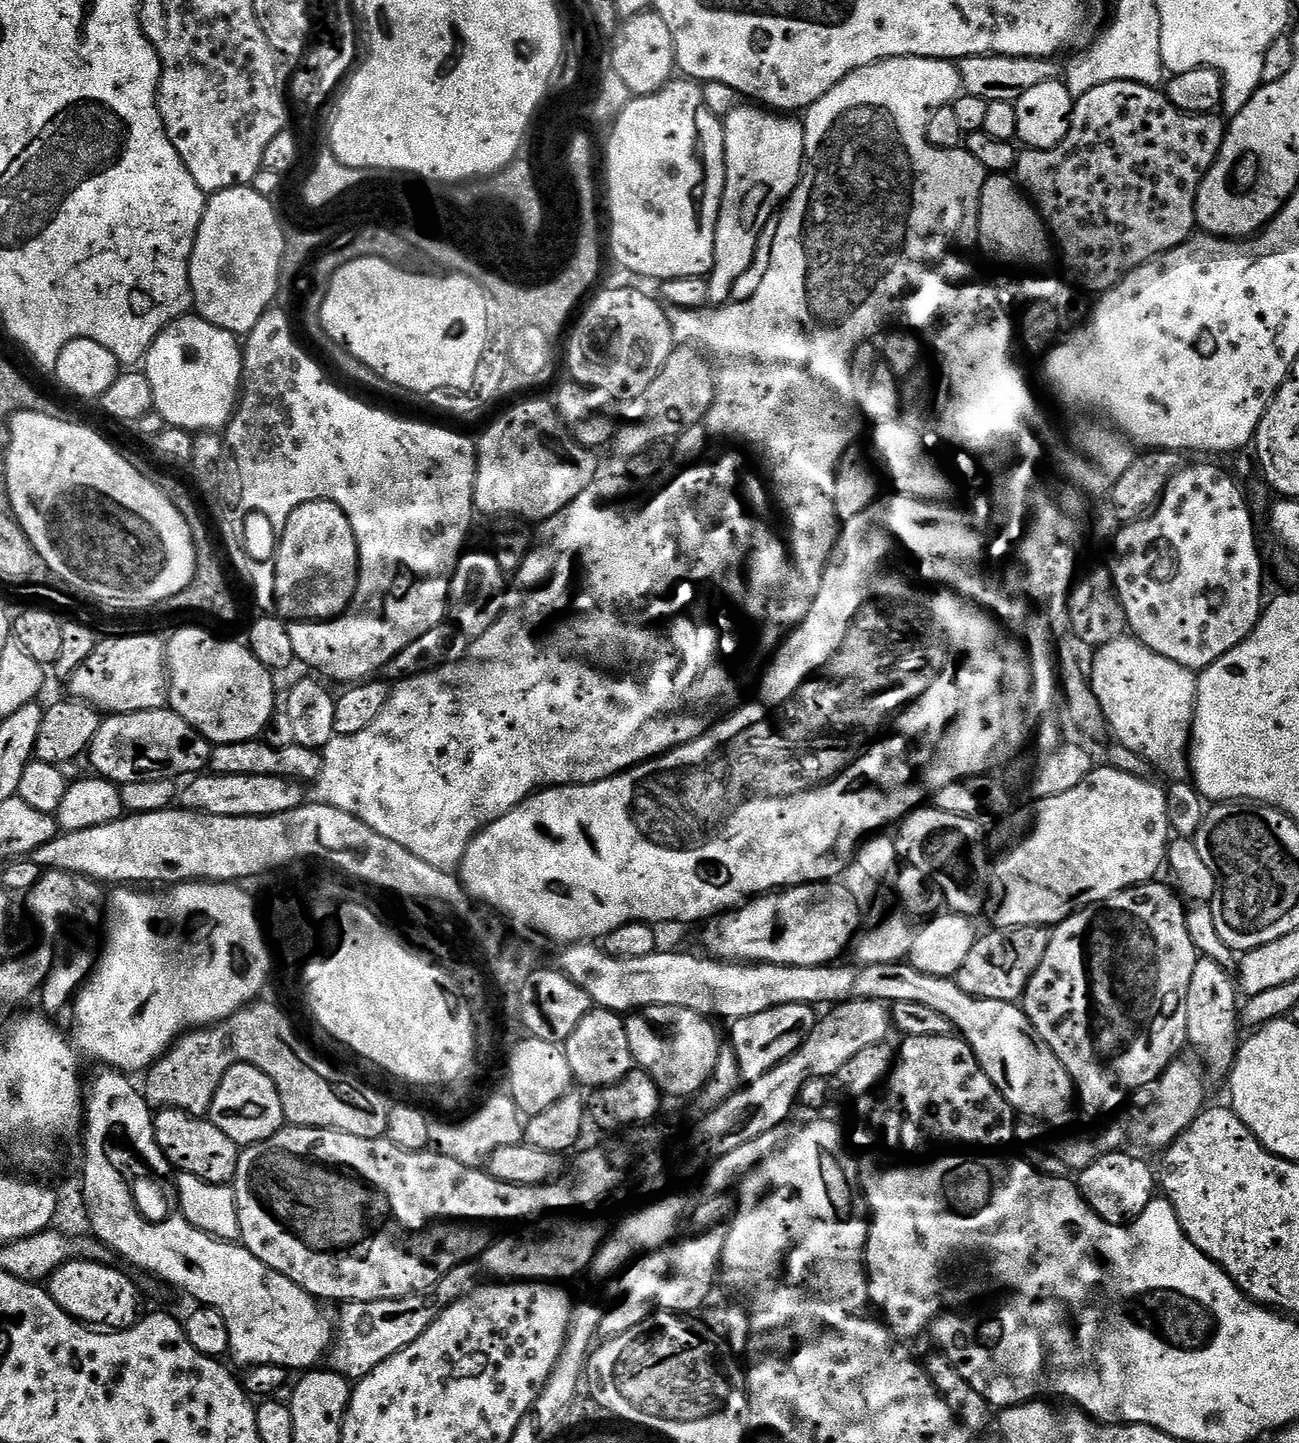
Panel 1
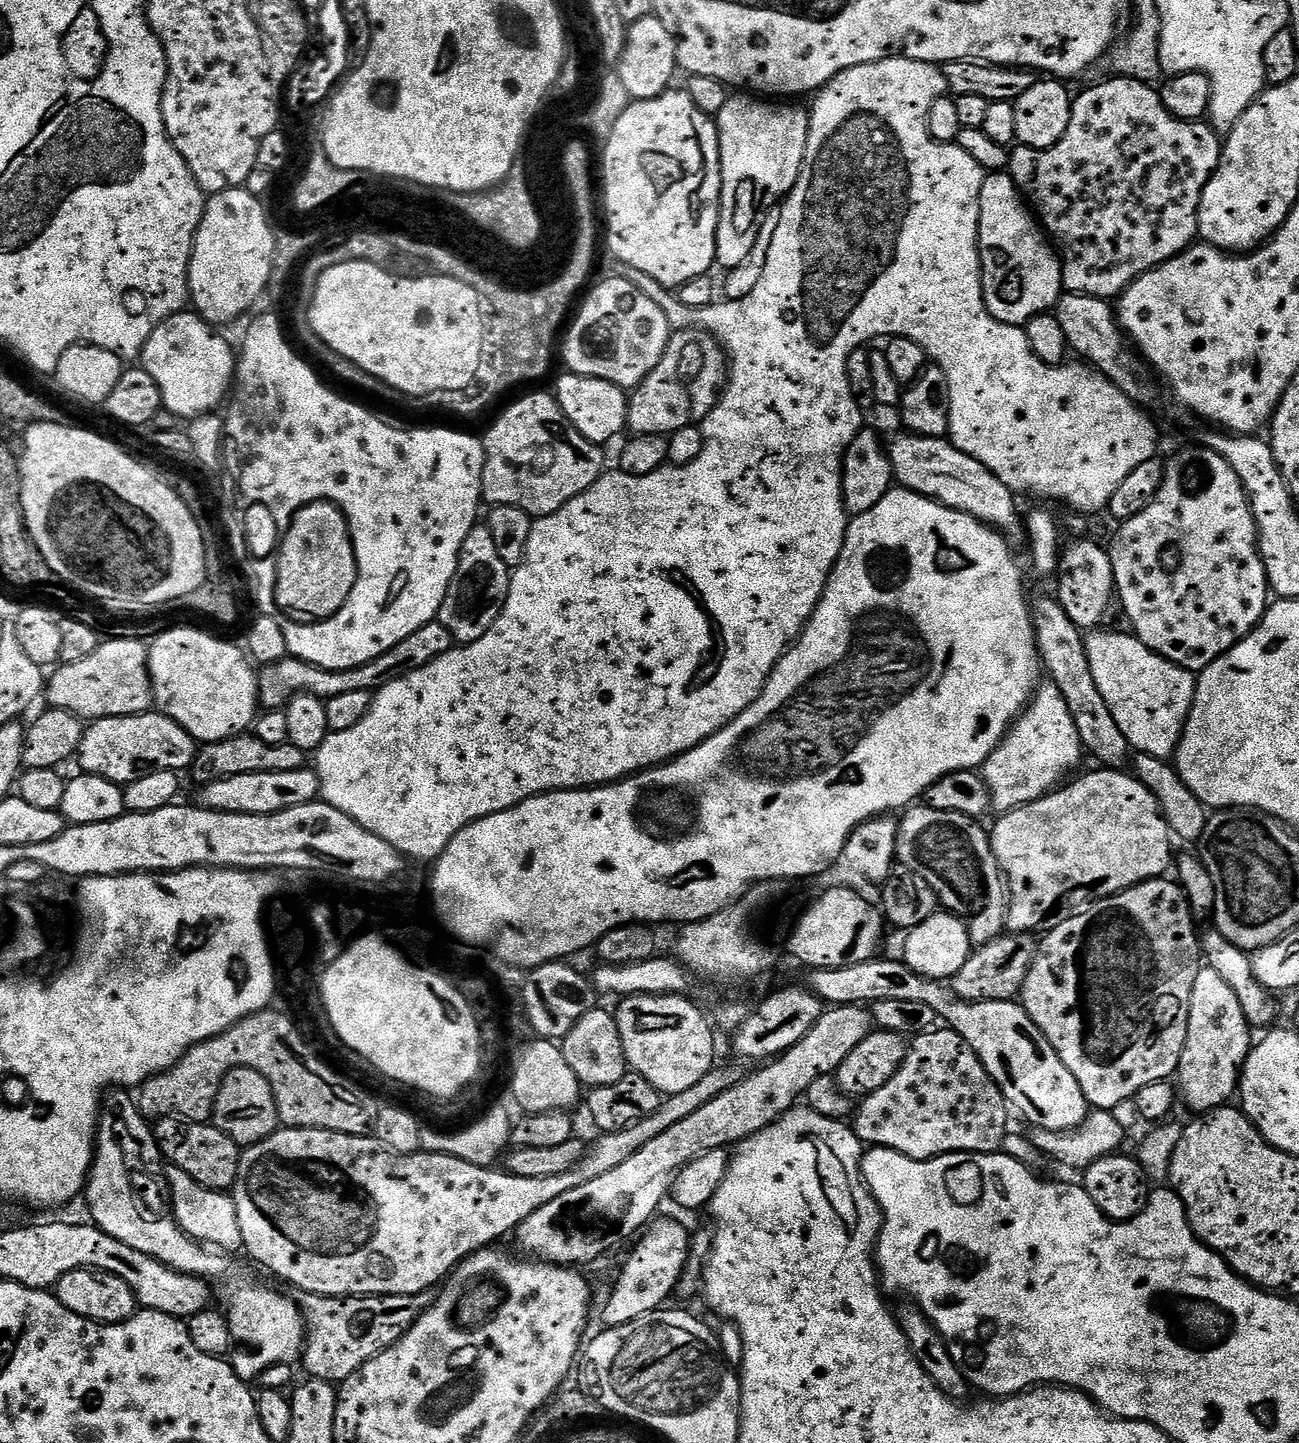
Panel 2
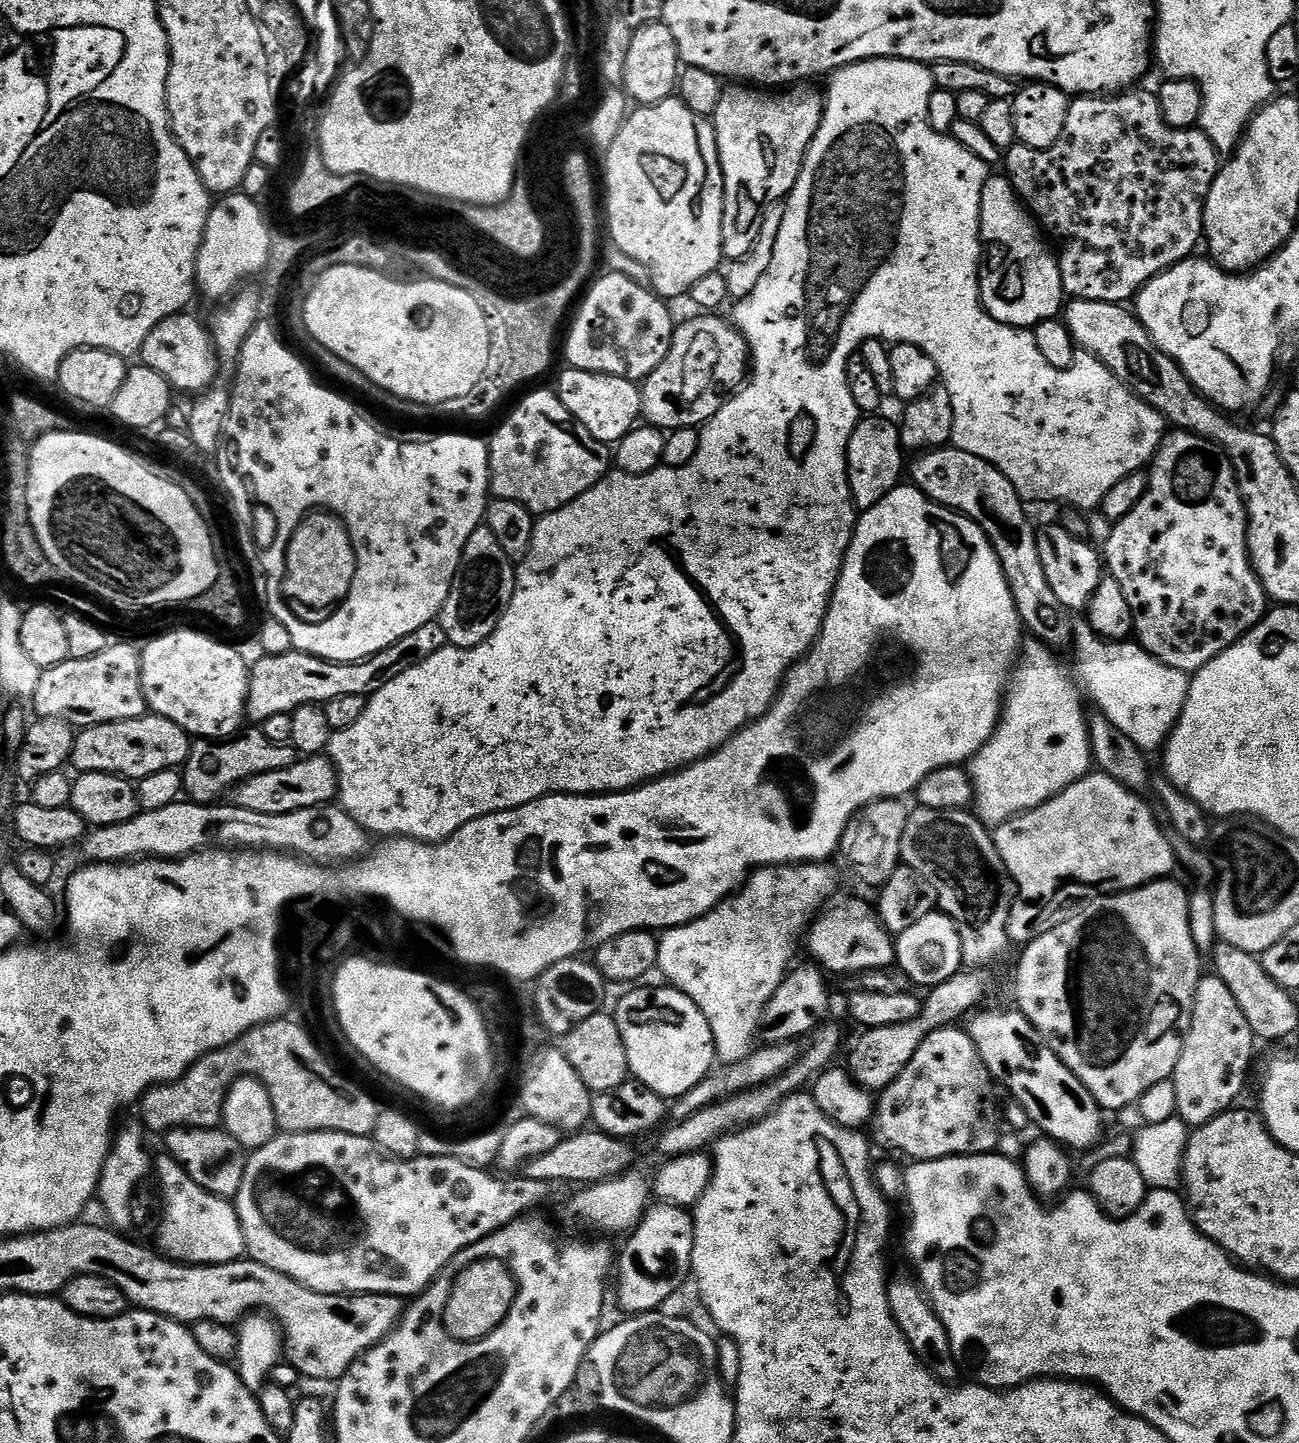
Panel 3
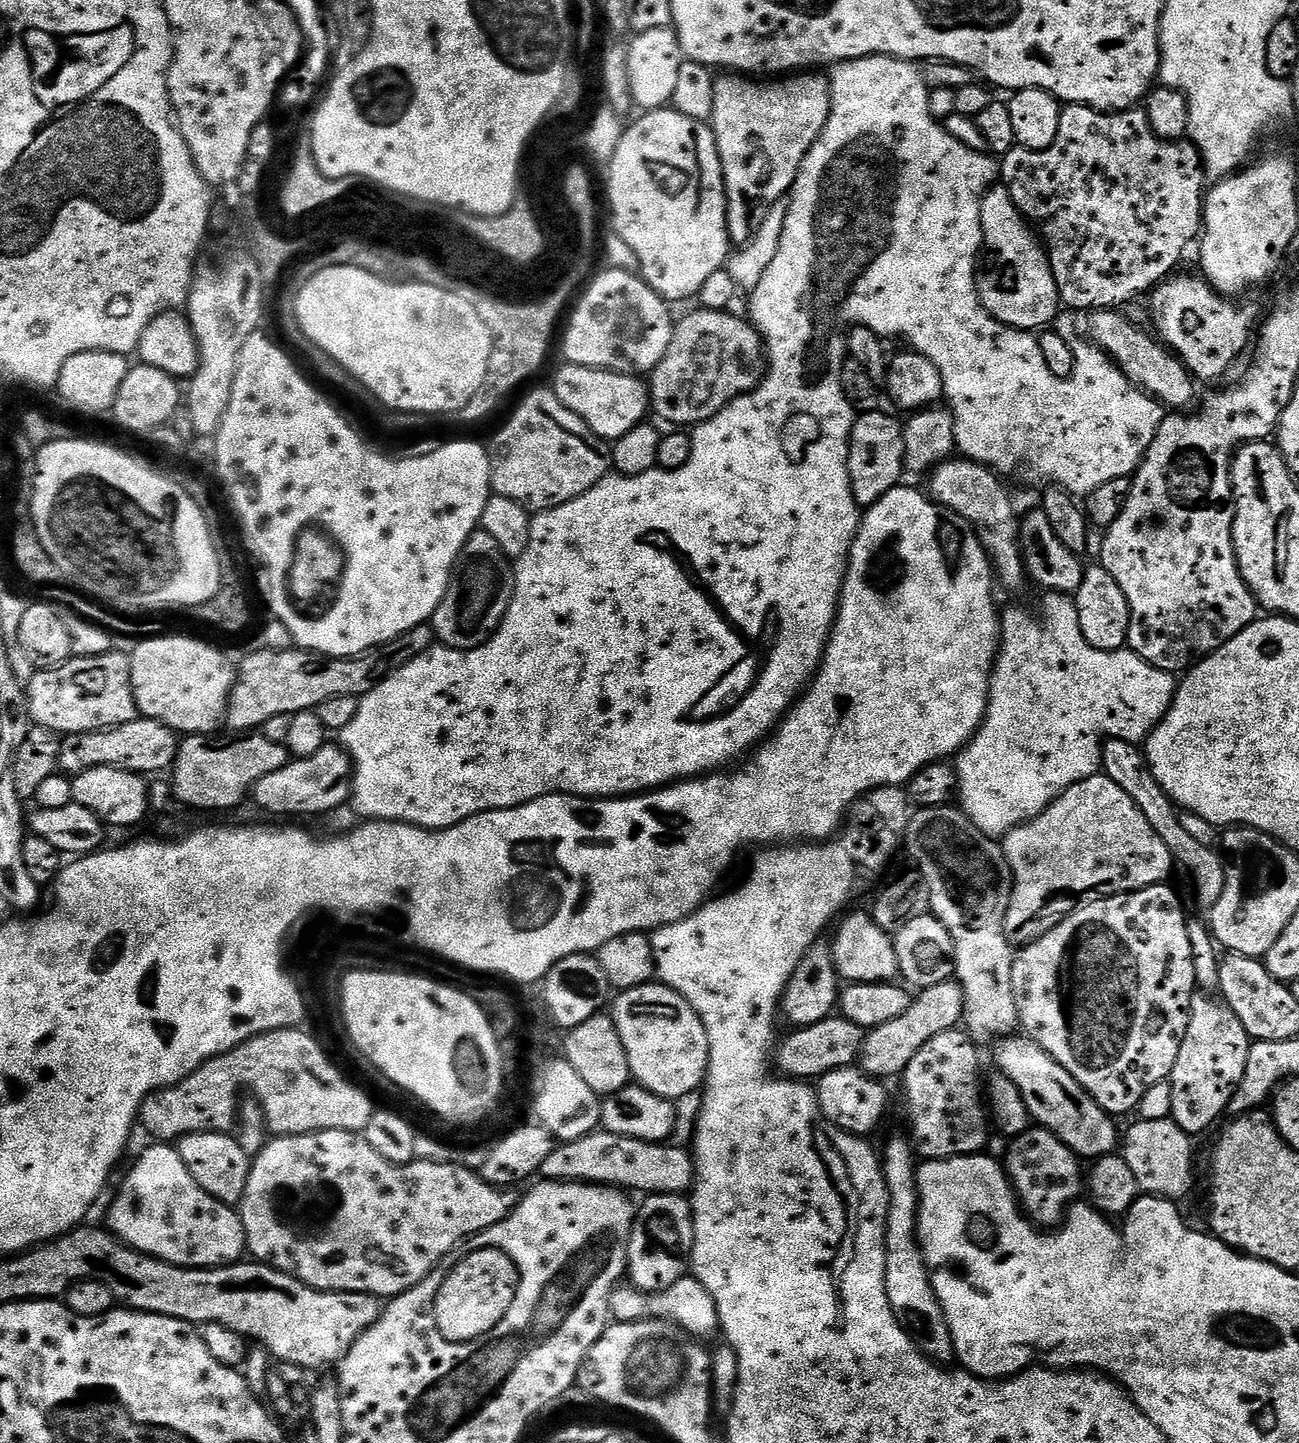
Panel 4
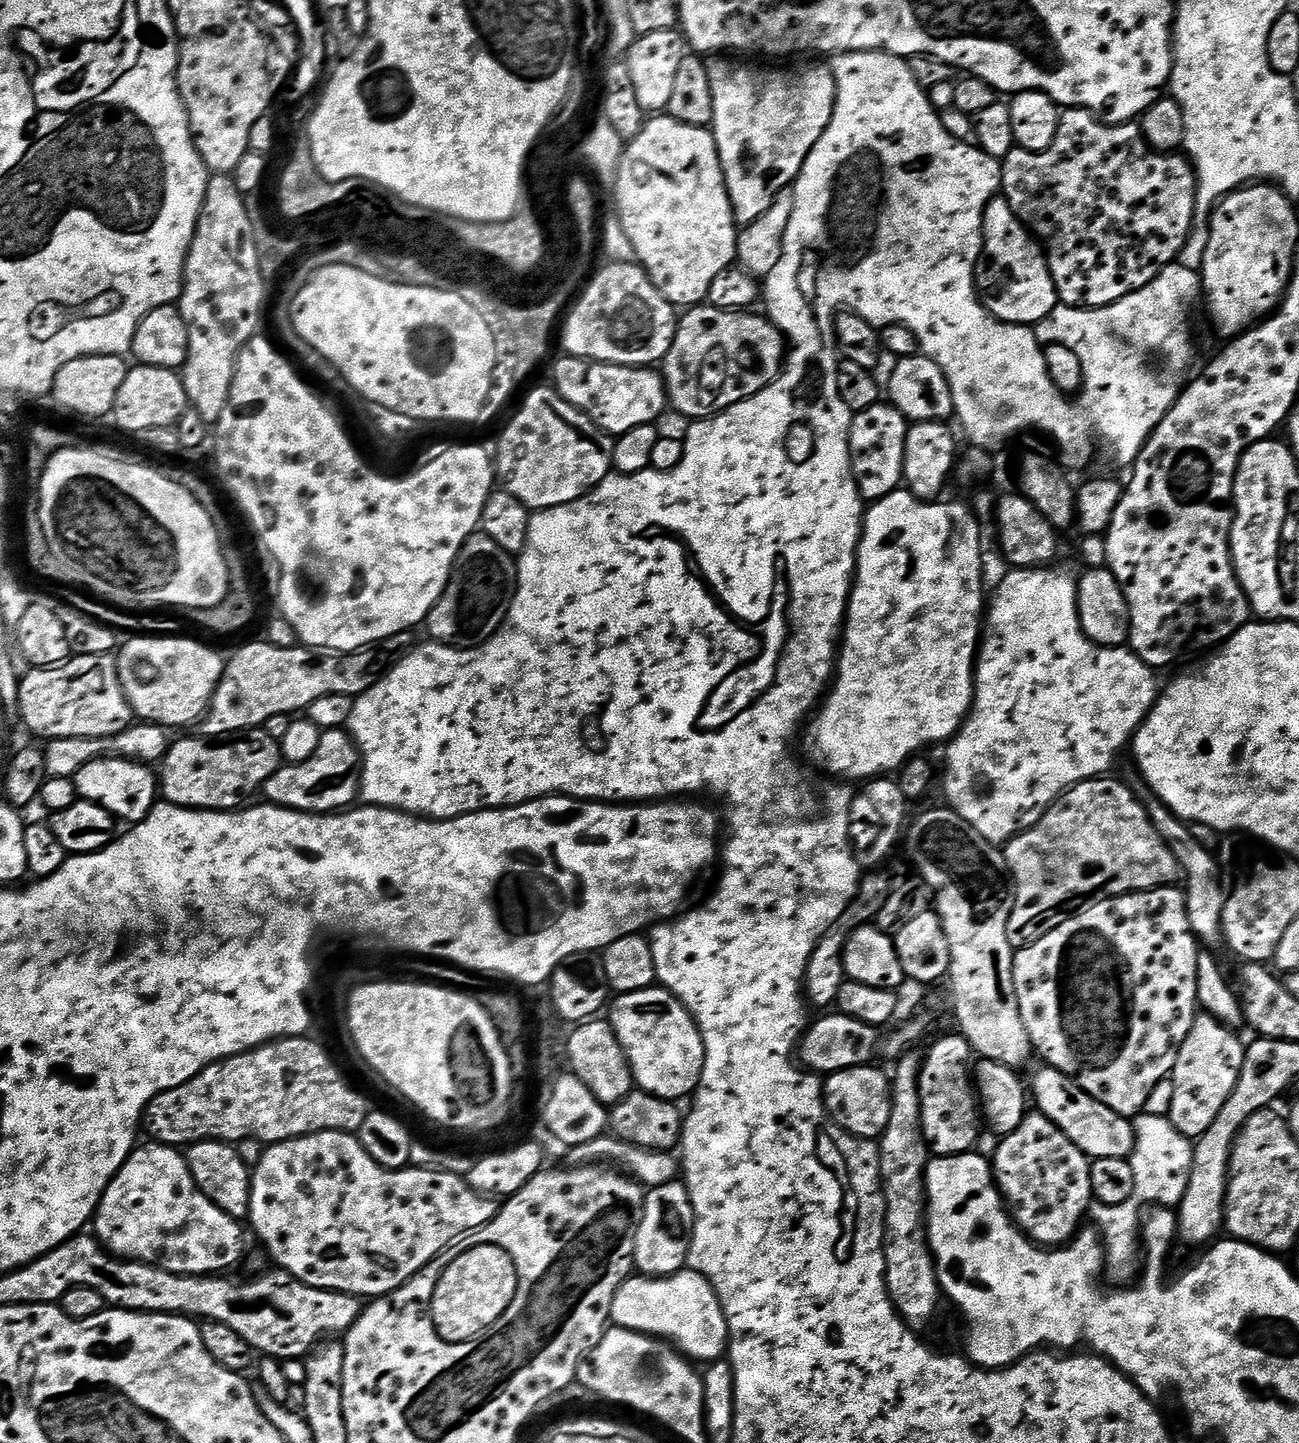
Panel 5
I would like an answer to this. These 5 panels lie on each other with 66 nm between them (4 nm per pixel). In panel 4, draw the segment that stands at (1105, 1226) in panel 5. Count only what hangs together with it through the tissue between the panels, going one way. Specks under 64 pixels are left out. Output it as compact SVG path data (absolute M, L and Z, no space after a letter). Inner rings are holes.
M1148 1118L1134 1123L1122 1140L1122 1155L1129 1163L1130 1170L1137 1179L1141 1193L1160 1196L1166 1200L1183 1201L1193 1184L1192 1178L1192 1144L1193 1139L1181 1130L1174 1121L1164 1118Z

